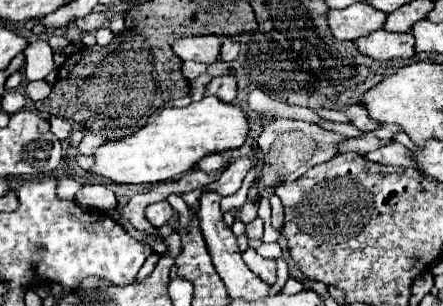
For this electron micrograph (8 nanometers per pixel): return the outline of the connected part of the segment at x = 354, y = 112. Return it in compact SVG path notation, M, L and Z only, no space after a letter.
M353 104L353 108L347 108L345 114L351 118L351 122L353 122L359 130L365 130L365 132L367 132L367 130L377 130L377 128L383 126L381 122L375 122L375 120L369 118L367 110L363 108L363 104Z

